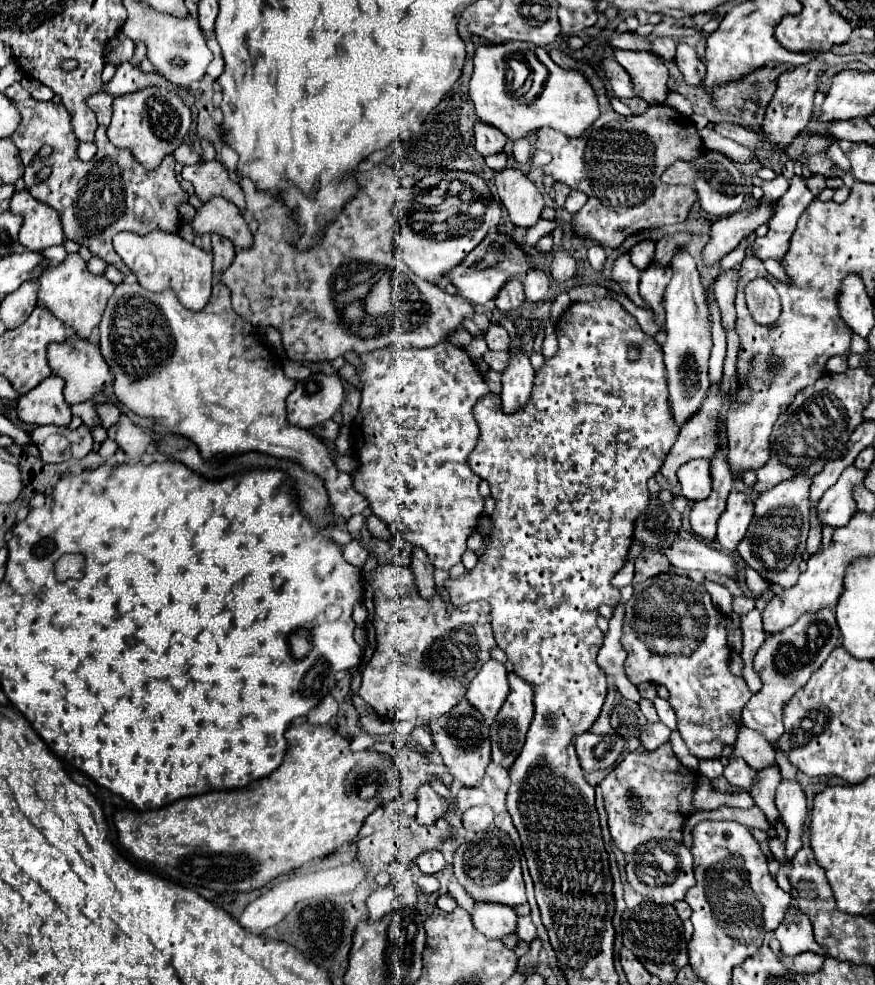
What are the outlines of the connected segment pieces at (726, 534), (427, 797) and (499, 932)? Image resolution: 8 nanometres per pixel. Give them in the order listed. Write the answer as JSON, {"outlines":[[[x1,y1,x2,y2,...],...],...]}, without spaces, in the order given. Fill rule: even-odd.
{"outlines":[[[732,492,726,502,726,510,718,522,716,540,724,546,724,550,734,552,738,542,744,538,750,520,754,516,754,500,742,492]],[[430,784,420,786,418,790,418,812,416,812,416,822,420,826,430,826,436,820,440,820,446,812,448,812,448,802,444,798,440,798]],[[476,902,472,910,472,922,486,938,502,940,516,930,516,912,510,906,494,902]]]}

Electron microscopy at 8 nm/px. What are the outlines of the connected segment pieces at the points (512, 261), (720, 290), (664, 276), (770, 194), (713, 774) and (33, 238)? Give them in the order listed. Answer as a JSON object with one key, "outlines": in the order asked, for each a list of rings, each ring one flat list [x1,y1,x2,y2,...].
{"outlines":[[[490,232,478,248,474,248,458,268,452,268,446,278,458,288,460,296,466,298,468,302,474,304,486,304,488,300,494,300,496,292,506,284,508,278,512,276,524,276,528,274,532,266,532,260,506,236,498,232]],[[728,270,726,274,718,276,710,290,714,296,716,296,716,302,720,306,720,312,722,312,722,326,728,330,728,328,734,328,734,322,736,322,736,312,734,312,734,296,736,296,736,282,738,282,738,272,734,270]],[[650,264,642,272,640,280,640,294,644,302,654,310,656,320,664,324,664,310,662,310,662,294,672,278,672,268,658,268,658,264]],[[783,175,777,176,771,181,764,181,758,176,754,176,751,183,763,189,764,197,762,198,761,202,776,202,788,190,790,180,785,178]],[[700,760,700,768,698,768,698,770,700,770,700,774,704,774,706,778,714,780,714,778,722,776,724,766,722,766,720,760]],[[30,190,16,192,10,200,10,212,24,216,24,224,20,230,20,244,28,250,42,252,54,244,64,242,64,232,60,226,58,212,54,208,34,200]]]}

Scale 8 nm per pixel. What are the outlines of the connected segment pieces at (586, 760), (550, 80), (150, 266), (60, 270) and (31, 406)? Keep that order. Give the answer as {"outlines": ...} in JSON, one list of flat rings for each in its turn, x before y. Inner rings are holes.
{"outlines":[[[586,732,576,738,576,754,580,766,586,774,594,770,612,768,624,750,624,740,620,736,598,736]],[[506,42,506,44,482,44,476,48,474,54,474,74,470,80,470,98,476,106,478,118,486,122,488,126,498,128,506,138,520,140,528,138,542,126,550,126,554,130,564,132,566,136,578,138,598,116,598,100,586,78,576,70,562,70,558,64,552,62,552,58,546,52,546,62,542,62,548,68,548,78,544,82,544,88,540,96,524,104,520,98,516,98,512,92,506,92,506,70,508,70,508,58,516,54,516,50,534,48,534,44,526,42]],[[120,232,114,236,114,248,124,264,136,274,142,288,150,292,162,292,168,286,176,292,182,306,190,310,202,310,212,294,212,256,202,248,186,242,178,234,150,232,146,236]],[[68,254,66,260,58,266,48,266,44,274,38,278,40,292,38,298,46,308,70,326,76,336,84,340,92,340,92,332,98,332,98,324,102,320,102,312,106,308,106,300,110,300,114,286,104,276,94,276,88,272,86,262,78,254]],[[50,376,32,388,28,394,20,396,18,400,18,416,26,424,44,426,68,426,72,420,70,406,62,394,64,380,58,376]]]}

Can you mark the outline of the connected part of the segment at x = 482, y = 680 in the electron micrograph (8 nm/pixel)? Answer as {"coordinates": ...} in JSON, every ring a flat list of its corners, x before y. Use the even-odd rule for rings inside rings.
{"coordinates":[[488,660,480,674,470,682,466,700,478,708,484,718,494,718,498,710,502,708,506,696,508,696,508,678,504,664,496,660]]}

